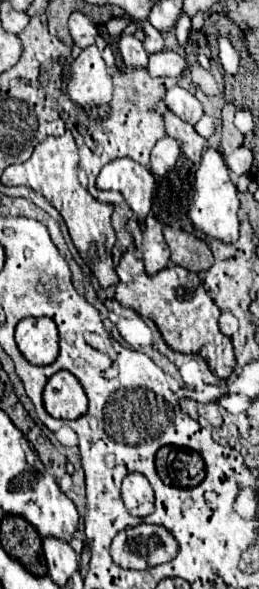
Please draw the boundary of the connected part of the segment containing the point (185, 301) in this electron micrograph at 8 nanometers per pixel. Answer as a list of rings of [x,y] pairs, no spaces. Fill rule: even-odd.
[[[127,249],[117,265],[117,275],[119,275],[119,285],[115,299],[123,307],[129,307],[135,313],[139,313],[141,317],[151,319],[157,325],[159,333],[163,335],[165,343],[173,351],[201,355],[207,361],[209,371],[219,379],[227,379],[233,373],[235,355],[231,339],[225,337],[217,325],[221,311],[203,289],[203,283],[197,273],[187,271],[179,265],[171,265],[159,271],[157,275],[149,277],[143,269],[141,251]]]

